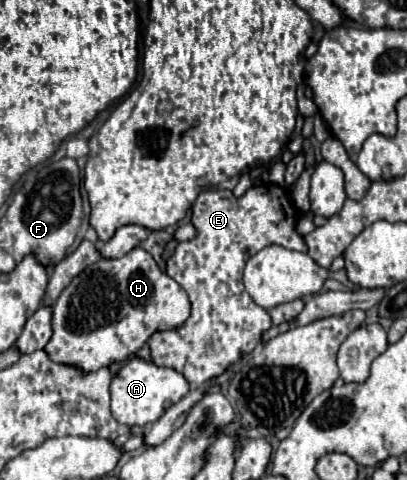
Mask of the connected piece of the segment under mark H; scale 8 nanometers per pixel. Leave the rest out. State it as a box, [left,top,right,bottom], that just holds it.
[43,246,191,372]

